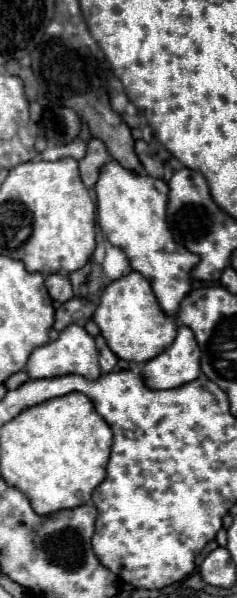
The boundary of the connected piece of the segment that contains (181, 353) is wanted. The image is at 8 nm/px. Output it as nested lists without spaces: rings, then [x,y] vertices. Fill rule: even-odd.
[[[188,326],[178,328],[176,340],[142,368],[150,388],[178,388],[200,376],[200,348]]]

